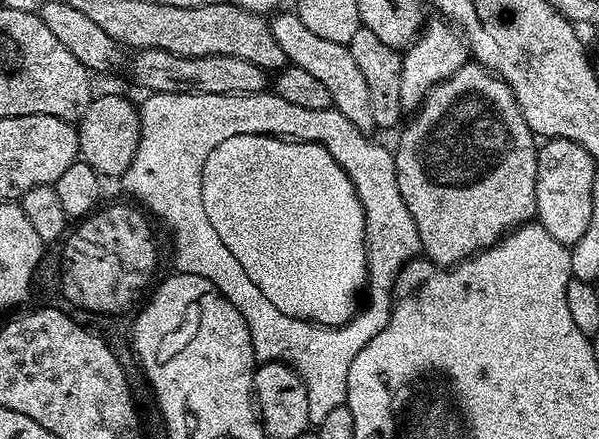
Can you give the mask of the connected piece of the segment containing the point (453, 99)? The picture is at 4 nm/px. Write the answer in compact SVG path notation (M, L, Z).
M469 61L453 77L441 81L423 98L417 110L410 116L411 123L404 122L398 132L399 144L393 151L395 161L395 190L401 193L403 207L409 209L411 223L417 225L417 237L422 254L430 259L432 263L439 267L454 267L462 259L469 259L476 255L478 251L483 251L487 247L498 243L505 235L510 235L517 227L524 223L530 223L536 218L535 214L535 178L537 177L537 157L539 147L537 137L529 129L509 85L504 79L493 74L488 67L483 67L480 63Z

